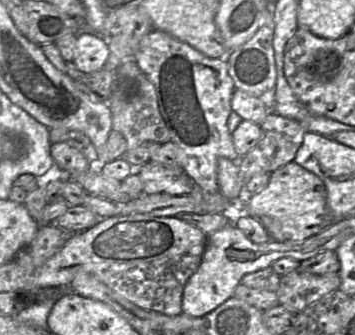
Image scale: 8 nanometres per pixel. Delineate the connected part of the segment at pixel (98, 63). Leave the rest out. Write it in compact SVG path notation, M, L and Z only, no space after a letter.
M79 33L74 63L84 73L104 69L110 55L109 45L102 36Z

